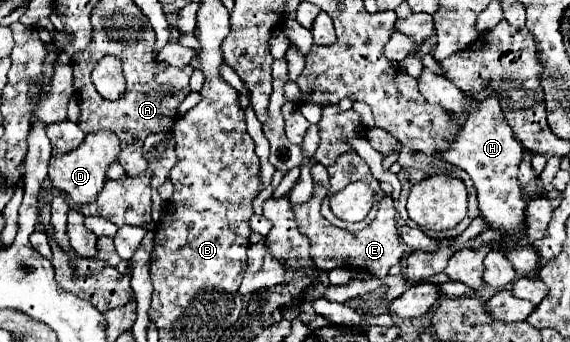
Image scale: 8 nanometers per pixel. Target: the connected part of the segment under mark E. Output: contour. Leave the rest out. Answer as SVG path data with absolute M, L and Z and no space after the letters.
M315 163L311 167L311 175L315 181L315 193L313 199L303 203L303 205L295 205L295 221L299 225L299 231L311 241L311 259L315 261L315 265L323 271L335 269L335 267L343 267L343 269L355 269L355 271L369 271L375 277L385 277L389 273L389 269L393 265L397 265L403 259L403 241L399 237L399 229L395 223L395 205L393 199L389 195L385 195L379 201L379 211L377 217L361 231L347 231L347 229L339 229L335 225L331 225L321 213L321 201L327 195L329 189L329 177L327 177L327 169L321 163Z

